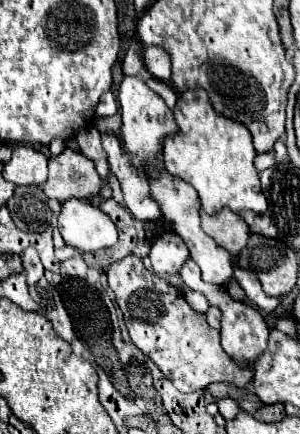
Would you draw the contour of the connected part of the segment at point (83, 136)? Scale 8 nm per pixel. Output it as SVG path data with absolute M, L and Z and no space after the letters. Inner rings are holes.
M95 127L81 129L81 133L77 133L77 145L79 145L83 155L87 155L91 161L95 161L99 177L107 179L107 175L111 171L107 167L107 155L105 155L103 145L101 145L101 133Z

